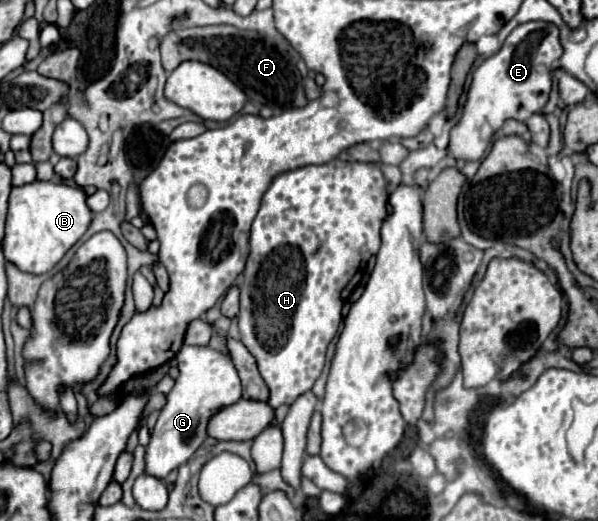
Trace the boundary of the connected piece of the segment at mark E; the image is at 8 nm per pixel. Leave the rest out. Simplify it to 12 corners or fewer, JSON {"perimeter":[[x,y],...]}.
{"perimeter":[[515,27],[473,73],[451,129],[455,159],[481,159],[507,119],[549,101],[559,27]]}

